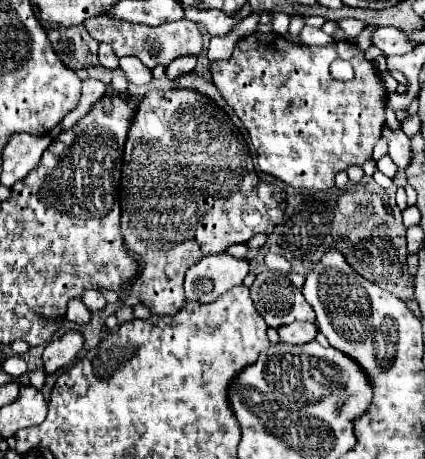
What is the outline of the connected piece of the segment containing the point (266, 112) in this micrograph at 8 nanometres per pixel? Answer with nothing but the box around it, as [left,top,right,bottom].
[210,31,386,191]

